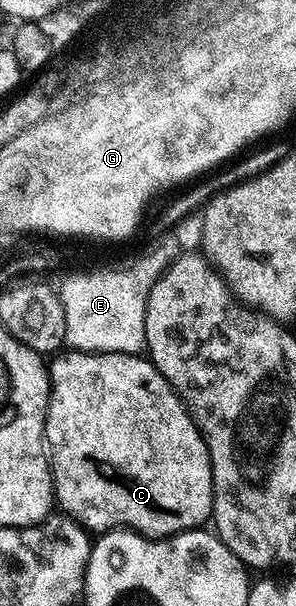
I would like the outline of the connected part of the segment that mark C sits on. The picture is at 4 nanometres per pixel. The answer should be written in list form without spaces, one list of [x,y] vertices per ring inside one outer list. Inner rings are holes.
[[[63,350],[58,353],[50,361],[49,371],[51,374],[51,397],[49,398],[49,406],[47,407],[47,430],[45,433],[45,443],[49,449],[49,459],[51,462],[51,478],[55,481],[55,498],[58,507],[62,509],[66,515],[70,516],[71,519],[76,520],[78,524],[82,524],[87,529],[88,533],[91,534],[102,534],[118,529],[122,526],[124,529],[132,532],[137,532],[141,536],[148,538],[166,538],[168,536],[176,536],[179,532],[194,532],[202,529],[203,524],[212,519],[213,516],[213,470],[211,469],[211,463],[209,462],[209,450],[205,446],[205,442],[201,438],[201,434],[197,430],[197,426],[191,420],[191,415],[188,414],[187,408],[183,404],[182,400],[179,399],[179,395],[175,393],[169,386],[169,382],[166,378],[156,370],[154,364],[151,363],[150,359],[146,355],[133,353],[115,353],[115,352],[78,352],[74,350]]]

